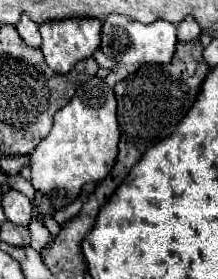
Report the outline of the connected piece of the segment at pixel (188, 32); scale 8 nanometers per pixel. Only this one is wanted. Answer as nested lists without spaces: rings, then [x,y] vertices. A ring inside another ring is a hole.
[[[192,16],[184,18],[184,20],[178,24],[178,40],[180,40],[180,42],[190,42],[190,40],[198,38],[200,32],[202,32],[202,30],[200,30],[198,22],[196,22]]]

